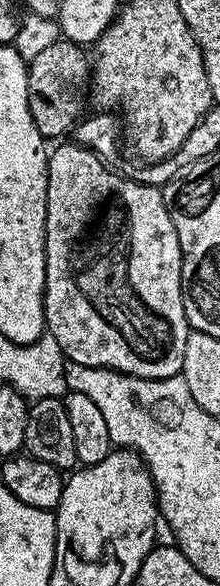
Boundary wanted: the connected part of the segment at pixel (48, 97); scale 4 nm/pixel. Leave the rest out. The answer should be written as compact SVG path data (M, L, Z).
M60 40L27 62L29 112L37 132L44 140L70 135L71 129L84 117L83 105L89 102L89 83L93 78L93 62L88 51L76 42Z

